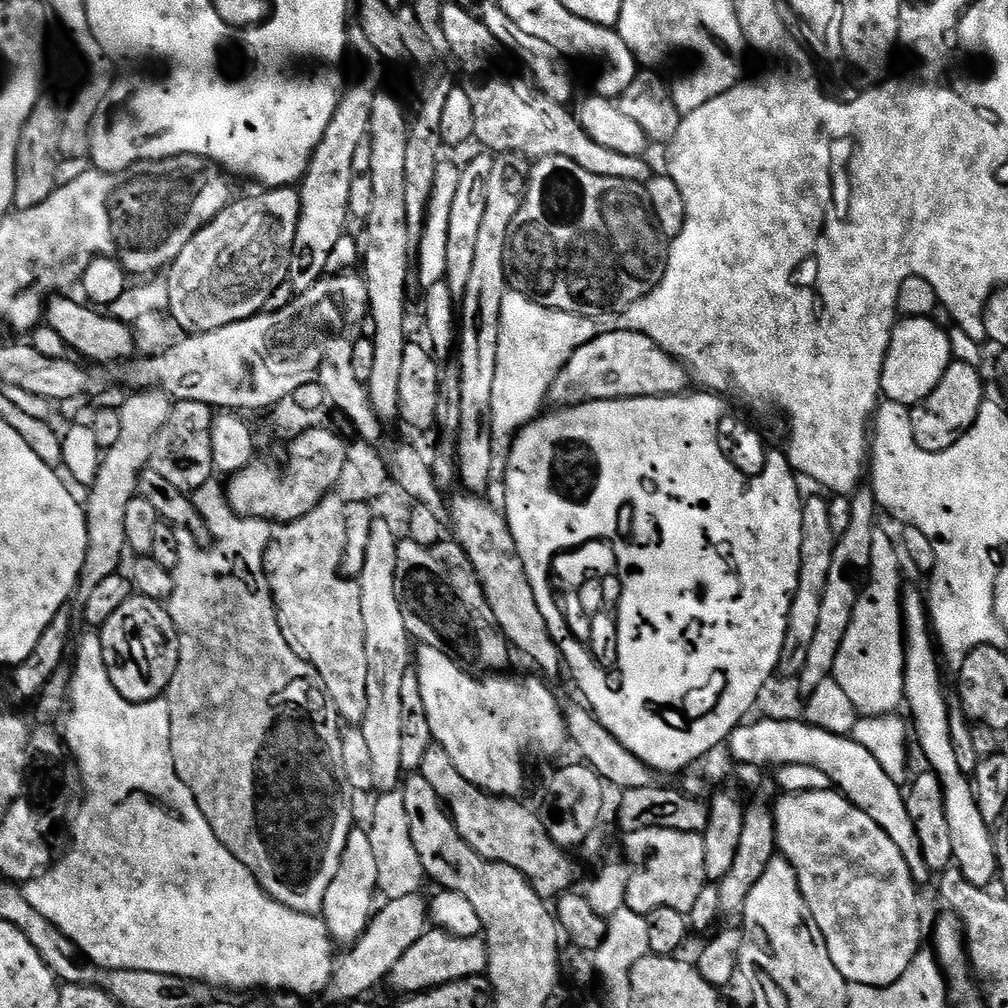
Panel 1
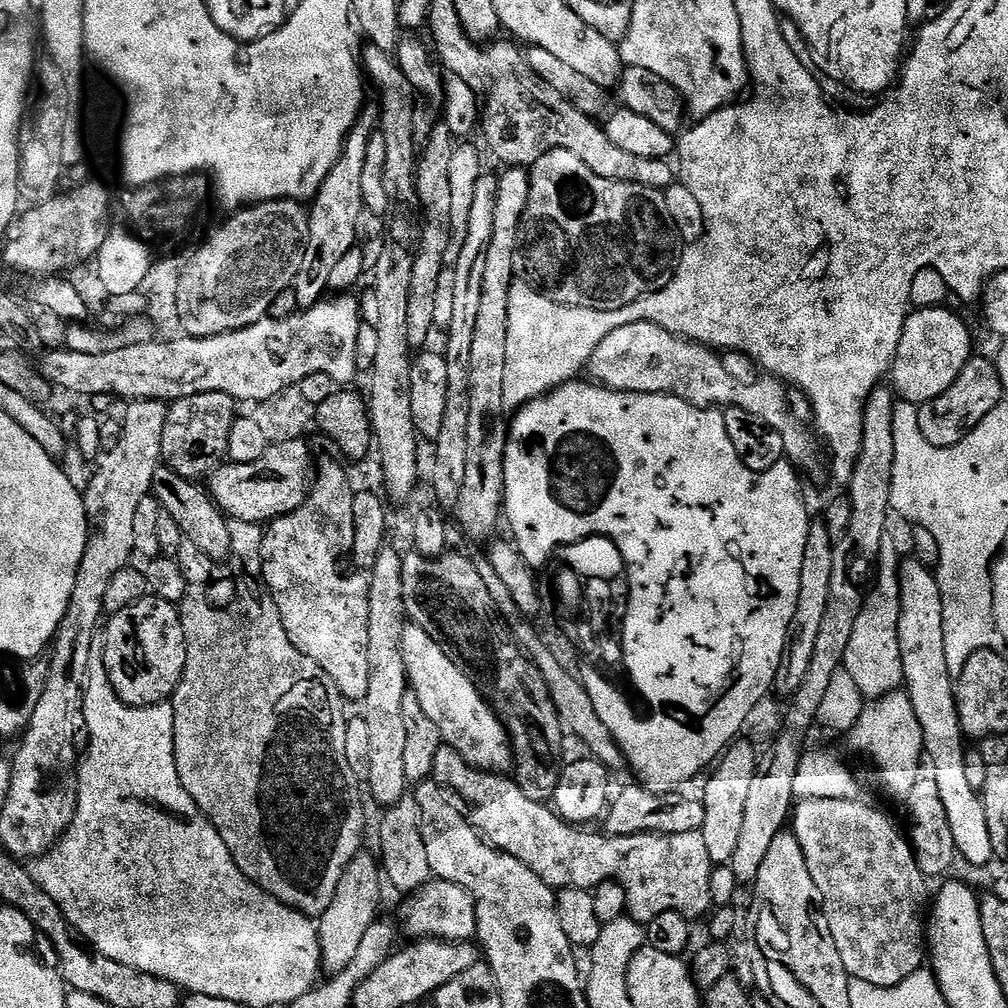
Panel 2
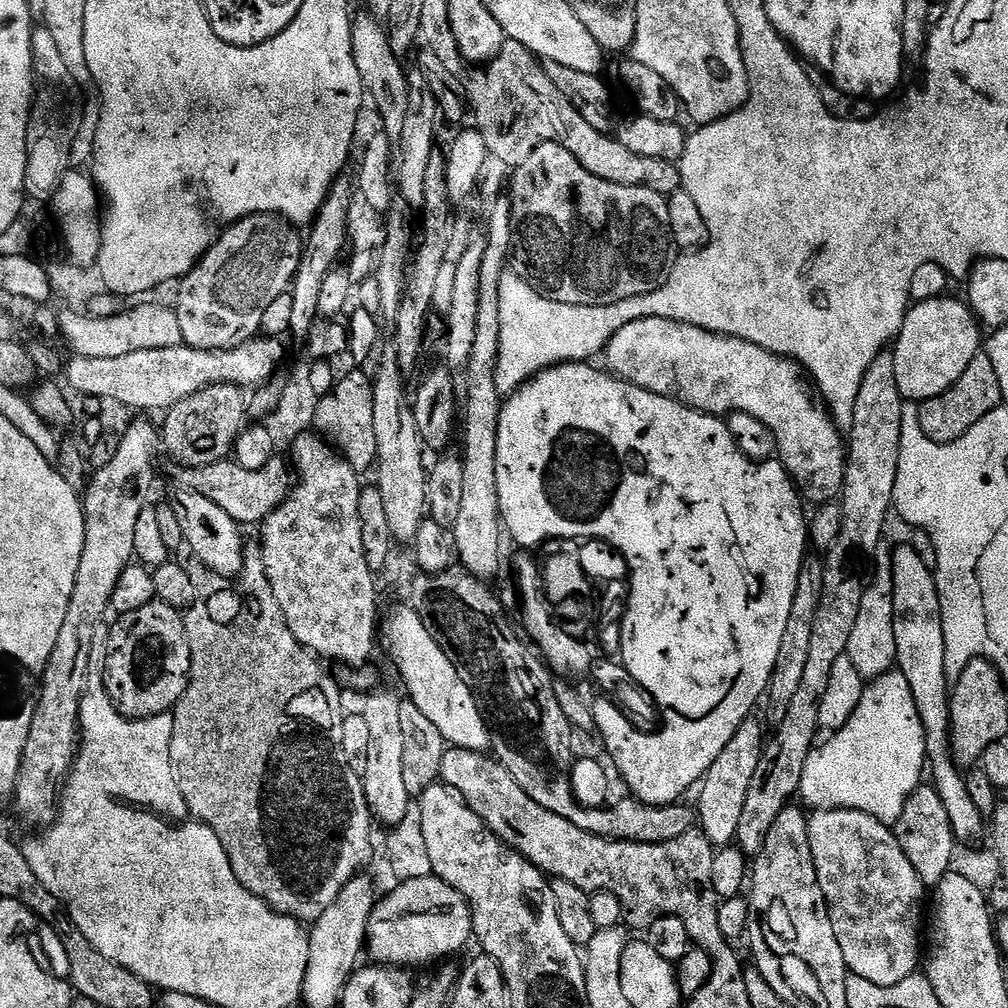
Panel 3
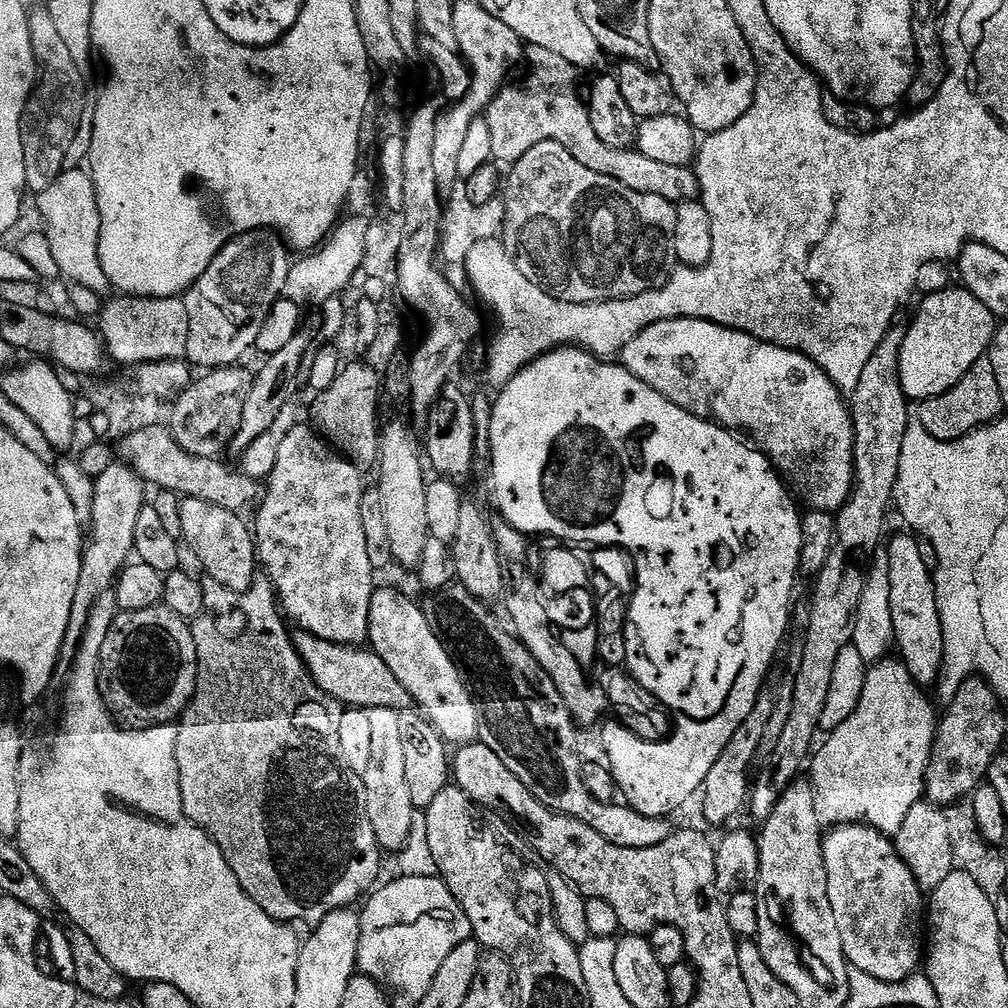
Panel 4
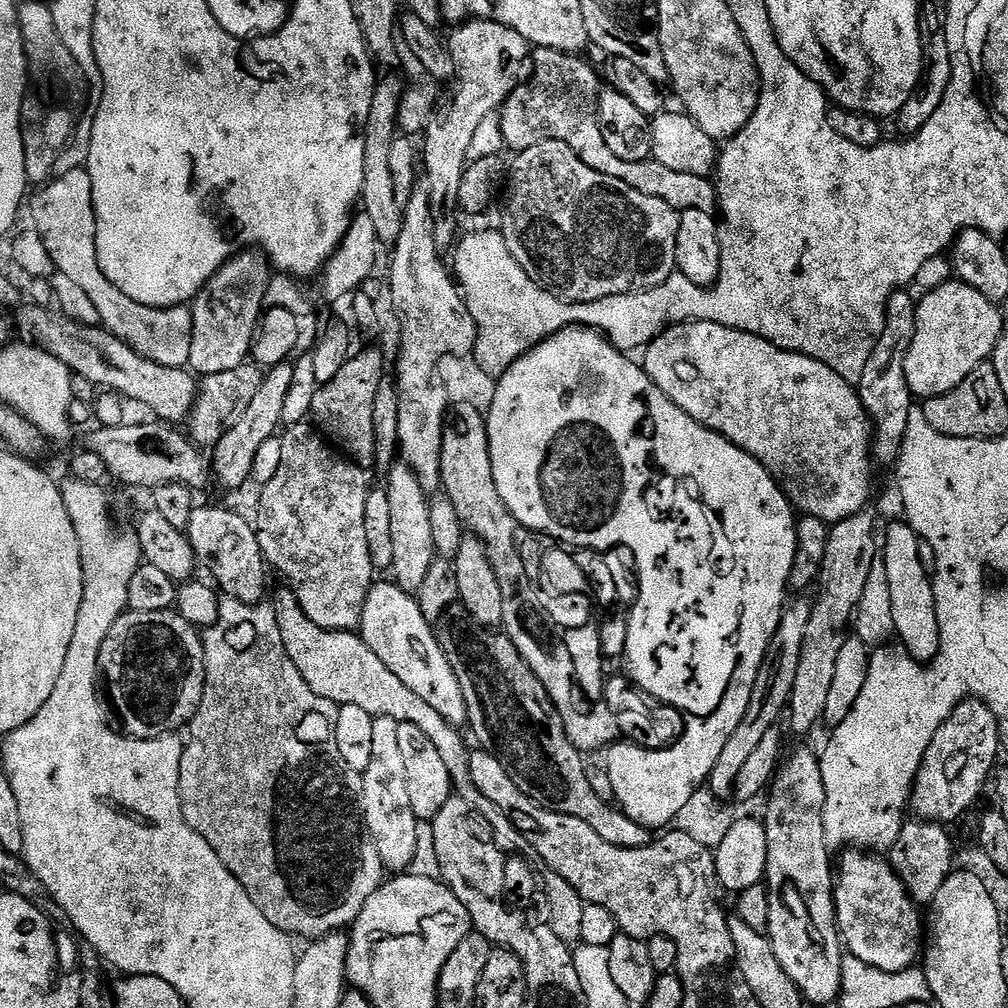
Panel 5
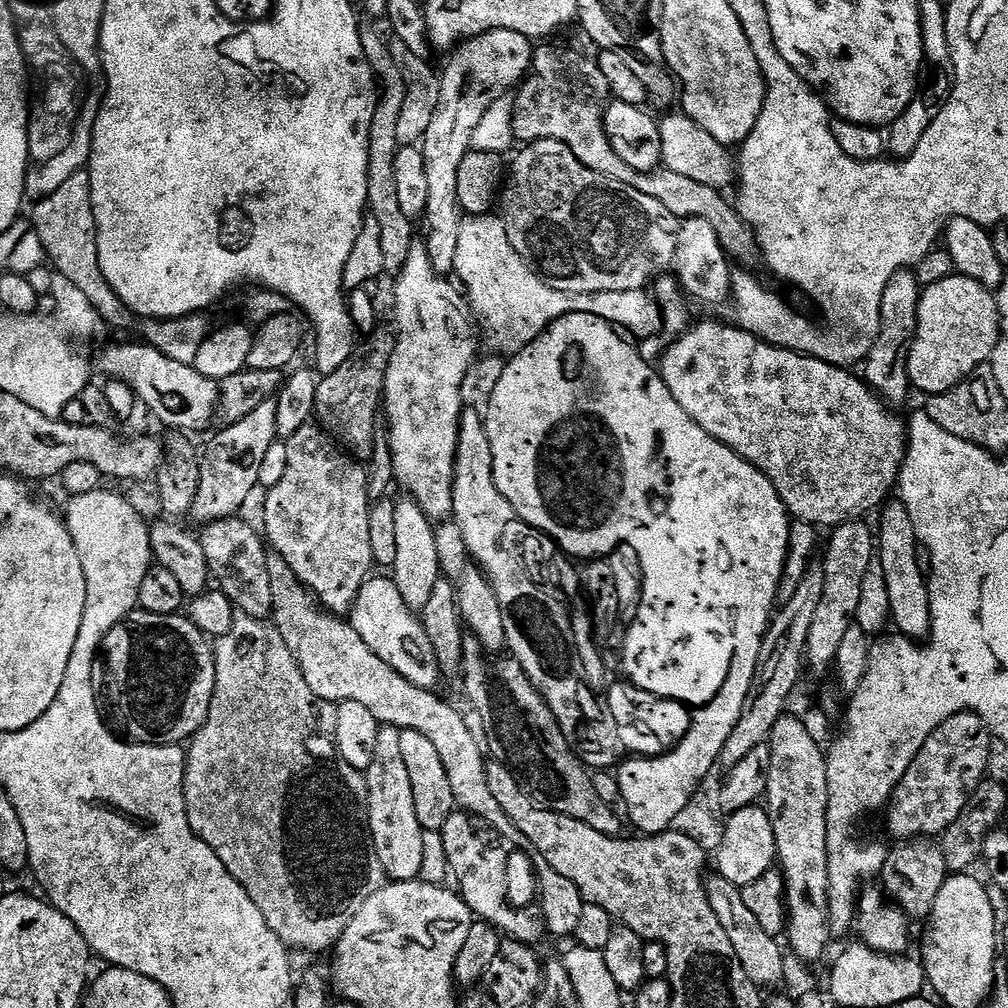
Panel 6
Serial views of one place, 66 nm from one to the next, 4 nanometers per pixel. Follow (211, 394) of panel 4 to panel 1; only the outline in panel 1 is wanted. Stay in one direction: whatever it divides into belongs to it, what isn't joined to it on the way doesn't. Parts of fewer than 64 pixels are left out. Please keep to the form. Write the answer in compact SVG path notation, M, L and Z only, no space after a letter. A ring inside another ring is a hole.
M181 400L173 403L172 413L162 426L154 442L150 467L162 474L169 482L180 487L187 494L195 493L206 481L213 479L214 442L212 422L214 409L209 404Z

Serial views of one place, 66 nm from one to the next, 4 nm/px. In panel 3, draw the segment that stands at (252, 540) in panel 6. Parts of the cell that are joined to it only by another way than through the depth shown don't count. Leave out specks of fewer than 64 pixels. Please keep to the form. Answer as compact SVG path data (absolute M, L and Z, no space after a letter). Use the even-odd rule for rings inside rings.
M175 489L175 493L169 499L171 509L177 517L177 521L181 524L182 534L185 545L188 550L192 550L193 554L209 568L216 576L236 576L239 577L244 571L244 549L246 542L242 540L240 532L242 532L236 520L230 518L230 514L226 514L226 510L222 510L220 506L214 504L202 494L194 494L188 489Z

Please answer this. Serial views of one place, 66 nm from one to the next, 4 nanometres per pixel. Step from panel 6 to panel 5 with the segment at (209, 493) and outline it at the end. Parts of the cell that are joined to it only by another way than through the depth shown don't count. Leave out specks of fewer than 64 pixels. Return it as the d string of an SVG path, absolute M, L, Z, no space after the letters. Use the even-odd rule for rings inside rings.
M284 361L278 366L269 369L264 376L263 384L258 393L254 394L249 409L239 419L238 425L232 427L222 436L212 449L210 463L216 482L228 489L236 490L246 482L251 481L255 455L263 442L274 436L283 423L281 418L283 403L286 402L287 391L290 390L293 378L293 363Z

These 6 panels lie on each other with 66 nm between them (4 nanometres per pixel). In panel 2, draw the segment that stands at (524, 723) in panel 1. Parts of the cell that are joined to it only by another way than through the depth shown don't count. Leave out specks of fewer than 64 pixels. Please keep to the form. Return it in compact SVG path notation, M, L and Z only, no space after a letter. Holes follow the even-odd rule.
M405 623L400 648L404 651L404 665L410 691L418 694L418 702L422 702L426 718L430 718L430 722L438 726L441 741L447 747L458 750L458 754L462 754L462 758L466 758L468 764L473 764L481 772L507 773L513 767L512 745L508 743L508 733L504 731L504 723L500 717L492 711L492 705L481 696L471 678L462 671L455 660L446 658L442 646L438 646L438 642L434 642L434 638L430 638L430 634L426 634L426 630L422 630L417 624Z

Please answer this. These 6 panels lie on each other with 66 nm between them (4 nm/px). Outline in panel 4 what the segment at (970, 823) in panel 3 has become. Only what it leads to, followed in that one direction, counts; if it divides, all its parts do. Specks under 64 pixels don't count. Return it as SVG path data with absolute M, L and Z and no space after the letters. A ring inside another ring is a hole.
M915 535L896 536L887 541L890 554L890 614L894 618L894 645L899 659L910 670L914 682L921 688L931 689L940 678L944 665L944 639L942 622L936 601L936 581L934 573L926 570L918 550Z

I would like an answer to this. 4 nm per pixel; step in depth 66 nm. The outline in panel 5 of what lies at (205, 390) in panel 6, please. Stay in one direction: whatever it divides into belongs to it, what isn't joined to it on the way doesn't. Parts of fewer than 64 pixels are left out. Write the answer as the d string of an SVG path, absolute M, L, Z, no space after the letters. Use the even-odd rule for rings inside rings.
M28 302L15 313L15 331L28 332L27 339L36 347L57 356L72 375L88 378L96 390L109 388L124 400L144 402L157 421L173 426L187 421L196 404L198 380L191 371L170 366L158 366L158 362L142 358L126 342L114 338L103 326L82 324L55 307L44 307Z

